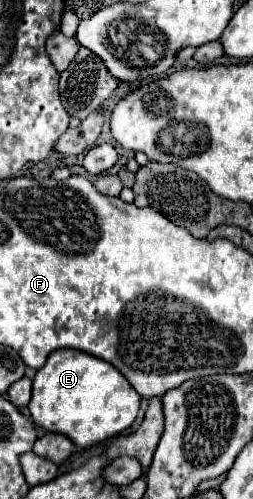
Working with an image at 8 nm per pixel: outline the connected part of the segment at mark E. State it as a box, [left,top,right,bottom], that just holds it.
[28,348,140,448]

